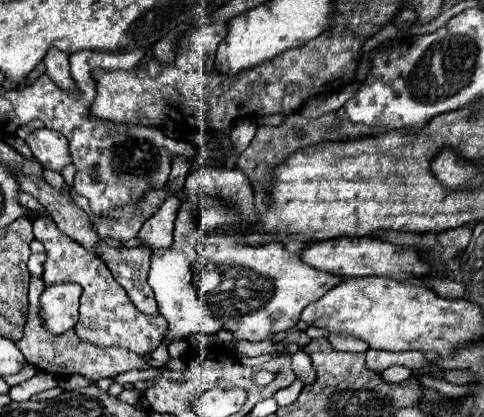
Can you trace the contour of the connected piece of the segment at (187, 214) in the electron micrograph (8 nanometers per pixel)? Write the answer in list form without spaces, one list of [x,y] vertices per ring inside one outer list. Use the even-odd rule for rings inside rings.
[[[200,168],[186,178],[184,184],[186,202],[180,206],[174,244],[166,250],[152,254],[152,266],[148,282],[156,294],[160,314],[168,320],[164,342],[172,344],[188,334],[215,334],[222,328],[230,330],[236,340],[272,340],[276,334],[296,326],[300,312],[320,300],[332,286],[340,282],[340,276],[320,272],[290,254],[280,242],[264,242],[248,246],[242,240],[242,230],[256,222],[256,210],[252,204],[252,186],[248,178],[236,168]],[[204,196],[224,200],[230,212],[238,212],[240,224],[228,230],[216,230],[208,236],[200,234],[198,204]],[[214,316],[234,316],[224,324]]]

